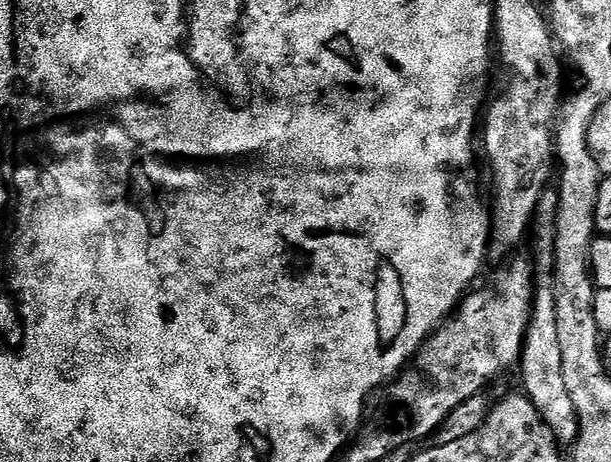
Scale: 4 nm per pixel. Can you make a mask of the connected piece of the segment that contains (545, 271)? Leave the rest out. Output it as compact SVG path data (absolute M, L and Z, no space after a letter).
M545 189L536 204L534 234L536 230L536 258L534 257L534 293L532 295L532 315L528 331L524 337L524 351L520 353L518 371L524 381L523 393L534 404L534 408L544 419L544 425L552 432L557 443L575 443L580 433L580 421L566 392L566 380L562 376L562 348L558 340L558 314L554 312L554 292L556 291L556 209L559 193L555 189Z

